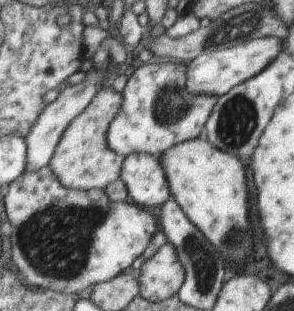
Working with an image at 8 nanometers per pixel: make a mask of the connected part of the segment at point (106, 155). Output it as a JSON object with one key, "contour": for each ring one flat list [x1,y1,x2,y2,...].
{"contour":[[107,84,99,89,86,110,82,114,78,114,70,122,70,126,64,130,64,134,62,134,62,138,59,138,58,146,54,150,52,160,48,164,50,170,54,170,54,174,58,176,64,186,84,191,106,189,118,178,121,178,125,157,110,148,106,133,114,118,121,113,123,100,124,95,112,90]]}

